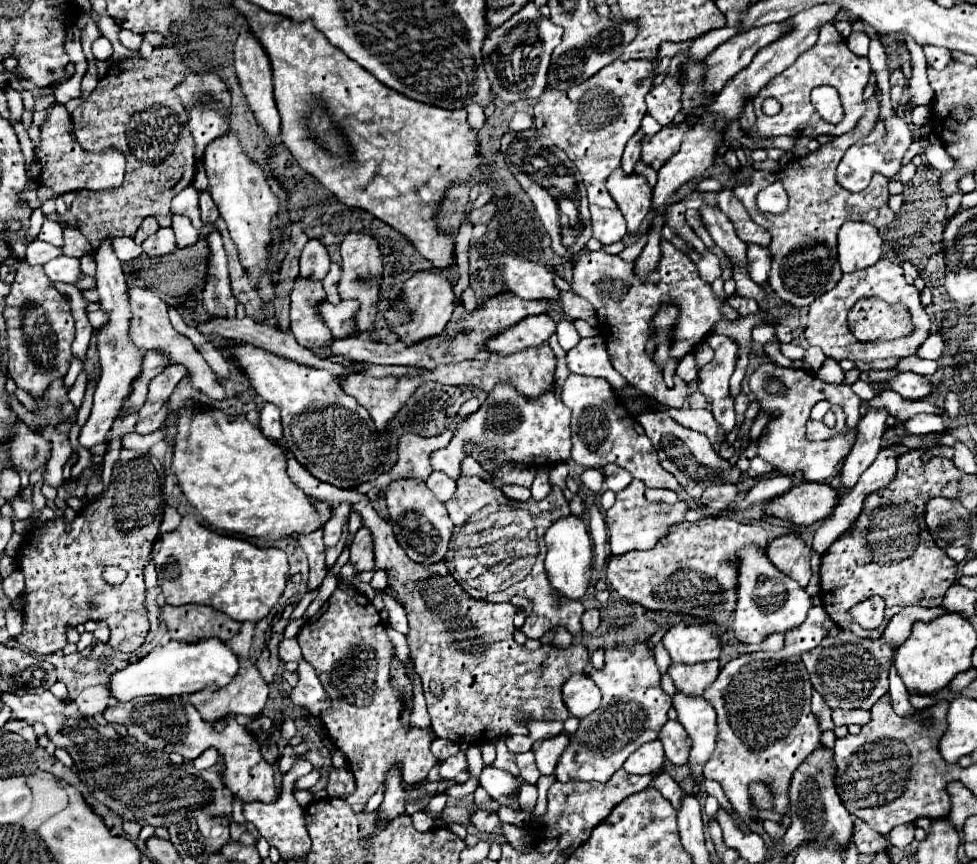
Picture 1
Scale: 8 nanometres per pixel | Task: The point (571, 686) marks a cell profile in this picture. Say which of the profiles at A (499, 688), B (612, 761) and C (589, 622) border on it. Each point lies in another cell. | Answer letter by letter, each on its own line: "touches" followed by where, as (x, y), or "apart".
A: touches (561, 691)
B: touches (600, 694)
C: apart

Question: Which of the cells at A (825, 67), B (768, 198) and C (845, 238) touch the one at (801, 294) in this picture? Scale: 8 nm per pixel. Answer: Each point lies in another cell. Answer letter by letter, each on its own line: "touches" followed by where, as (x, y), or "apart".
A: touches (855, 124)
B: touches (786, 194)
C: touches (837, 234)

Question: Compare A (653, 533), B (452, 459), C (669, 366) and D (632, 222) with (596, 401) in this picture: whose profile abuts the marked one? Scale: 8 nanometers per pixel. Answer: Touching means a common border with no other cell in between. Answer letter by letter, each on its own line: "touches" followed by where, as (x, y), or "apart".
A: touches (641, 481)
B: touches (570, 426)
C: apart
D: apart

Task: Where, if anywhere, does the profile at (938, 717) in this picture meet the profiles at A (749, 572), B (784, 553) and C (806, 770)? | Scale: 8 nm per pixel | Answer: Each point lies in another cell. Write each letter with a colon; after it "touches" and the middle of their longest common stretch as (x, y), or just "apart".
A: apart
B: apart
C: touches (836, 787)

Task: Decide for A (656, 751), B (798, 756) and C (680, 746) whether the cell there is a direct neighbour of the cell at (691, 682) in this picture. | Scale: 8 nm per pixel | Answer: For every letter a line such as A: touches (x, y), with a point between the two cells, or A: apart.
A: apart
B: touches (713, 681)
C: apart

